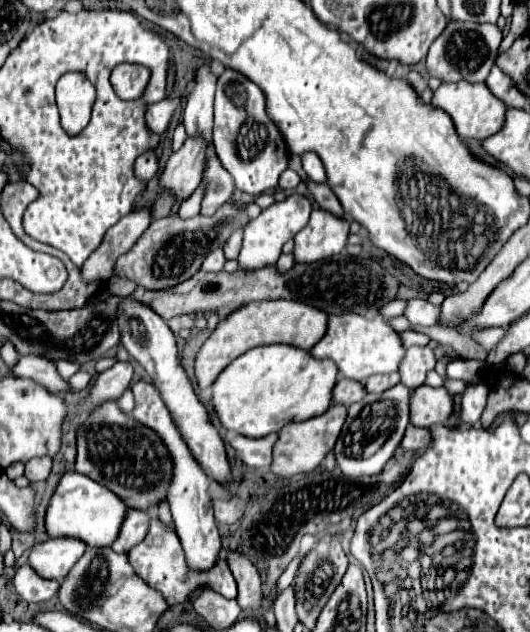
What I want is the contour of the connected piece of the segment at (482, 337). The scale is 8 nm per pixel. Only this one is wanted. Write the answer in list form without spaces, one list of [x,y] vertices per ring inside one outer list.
[[[483,329],[473,335],[473,339],[481,343],[487,351],[491,351],[493,343],[497,343],[497,339],[503,339],[503,337],[505,337],[505,329]]]

